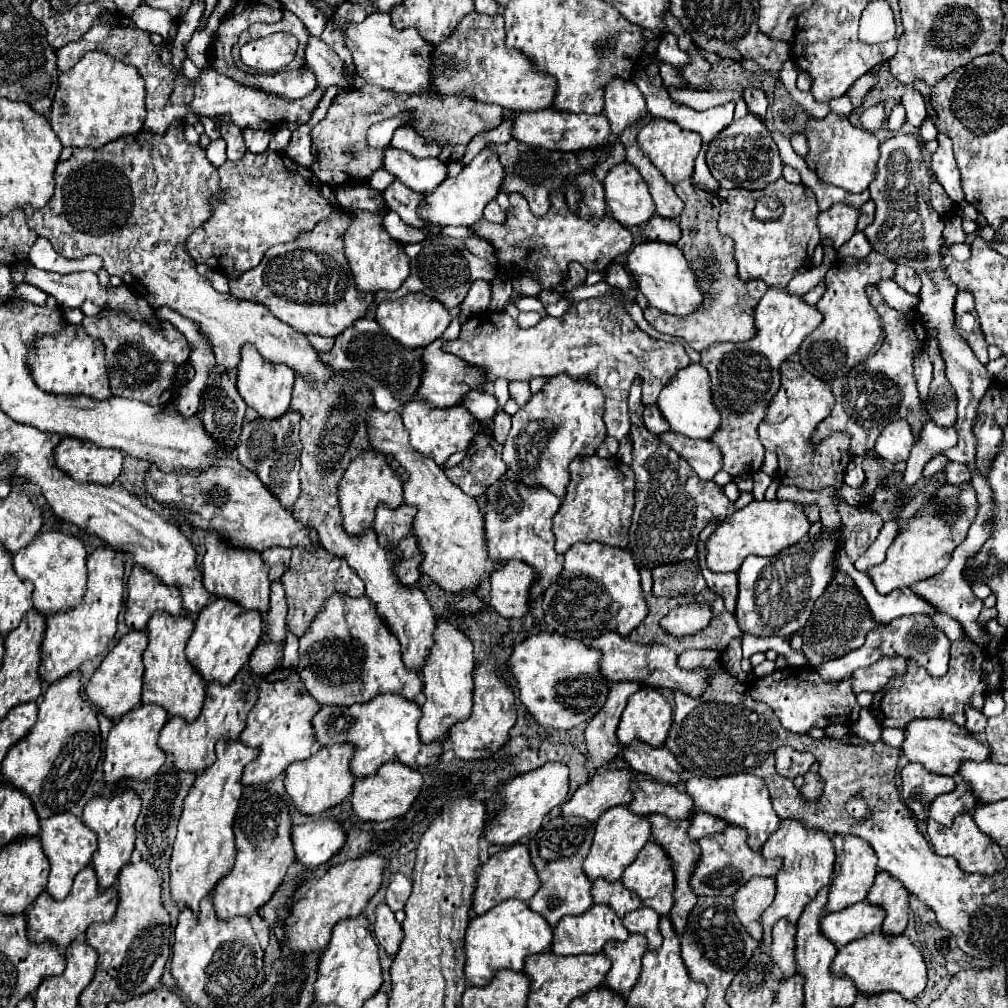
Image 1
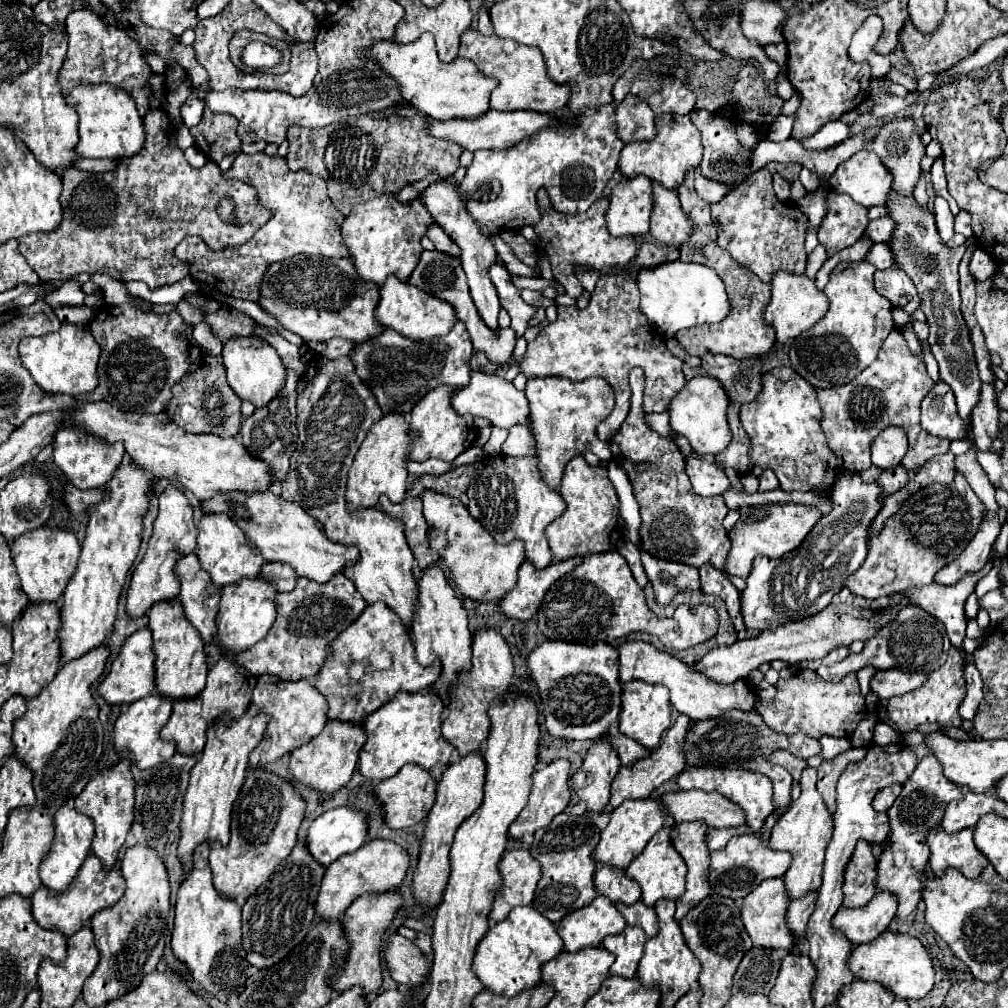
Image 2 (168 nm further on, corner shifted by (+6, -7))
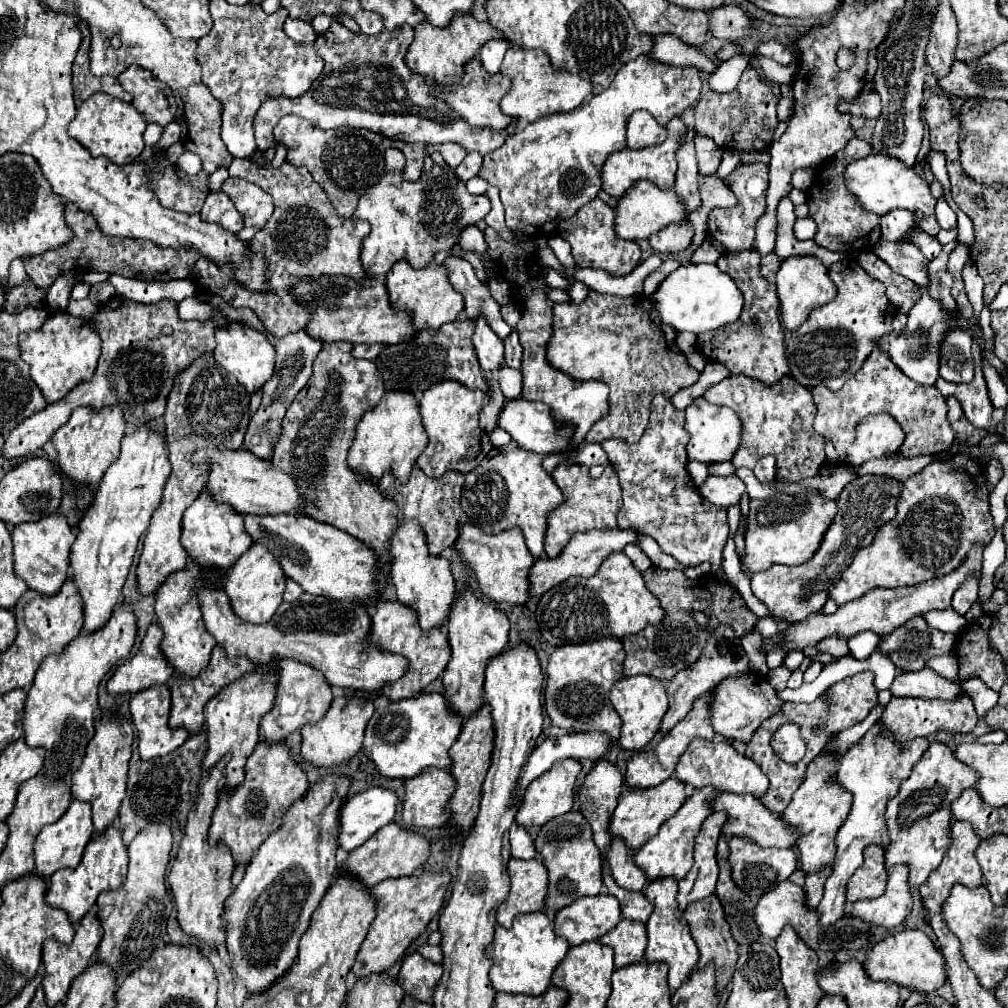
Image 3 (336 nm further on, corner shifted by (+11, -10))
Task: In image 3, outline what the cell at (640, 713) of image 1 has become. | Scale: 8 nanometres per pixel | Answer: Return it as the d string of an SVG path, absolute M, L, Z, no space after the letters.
M646 674L624 676L624 680L618 680L614 684L614 690L610 690L610 702L622 718L618 742L626 750L642 750L656 736L660 720L668 710L668 698L666 698L664 684L658 678L646 676Z

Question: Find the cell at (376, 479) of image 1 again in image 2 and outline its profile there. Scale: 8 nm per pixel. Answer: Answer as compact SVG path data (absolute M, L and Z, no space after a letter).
M385 413L369 431L367 437L363 439L353 465L349 469L347 477L347 507L351 511L357 511L361 507L375 507L381 495L387 495L391 503L401 503L407 493L407 469L405 469L405 459L409 451L409 435L407 435L407 423L403 415L399 413Z

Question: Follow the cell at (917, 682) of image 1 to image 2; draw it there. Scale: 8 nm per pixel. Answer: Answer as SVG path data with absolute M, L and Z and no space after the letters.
M951 647L947 663L939 667L933 675L927 675L927 681L925 685L921 685L921 689L915 689L907 695L891 697L887 705L877 707L877 717L897 733L909 733L921 723L941 723L947 727L961 727L961 717L957 713L957 707L959 707L959 701L965 697L965 691L967 691L965 685L967 681L963 677L961 651L957 647Z

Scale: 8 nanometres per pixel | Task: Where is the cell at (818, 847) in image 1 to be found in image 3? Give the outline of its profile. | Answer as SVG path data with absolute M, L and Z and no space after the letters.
M820 752L814 762L808 764L808 776L802 782L802 786L794 792L794 798L786 812L782 814L782 820L802 828L802 838L798 840L800 850L800 870L806 874L818 872L824 866L832 864L834 860L834 832L840 828L842 820L846 820L846 812L850 812L850 792L844 792L844 788L836 780L838 770L838 756L830 752Z

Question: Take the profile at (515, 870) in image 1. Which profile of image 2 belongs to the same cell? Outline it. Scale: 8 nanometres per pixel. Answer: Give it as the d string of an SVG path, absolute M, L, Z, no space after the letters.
M507 851L499 861L499 873L503 885L495 893L493 909L489 913L491 923L503 921L517 905L531 905L537 881L541 879L541 865L529 851Z

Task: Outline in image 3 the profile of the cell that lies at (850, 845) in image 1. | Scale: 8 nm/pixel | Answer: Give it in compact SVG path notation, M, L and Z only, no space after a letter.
M868 846L864 850L864 864L852 874L852 878L846 884L846 902L854 904L858 900L878 898L886 890L888 870L884 864L884 852L882 846Z

